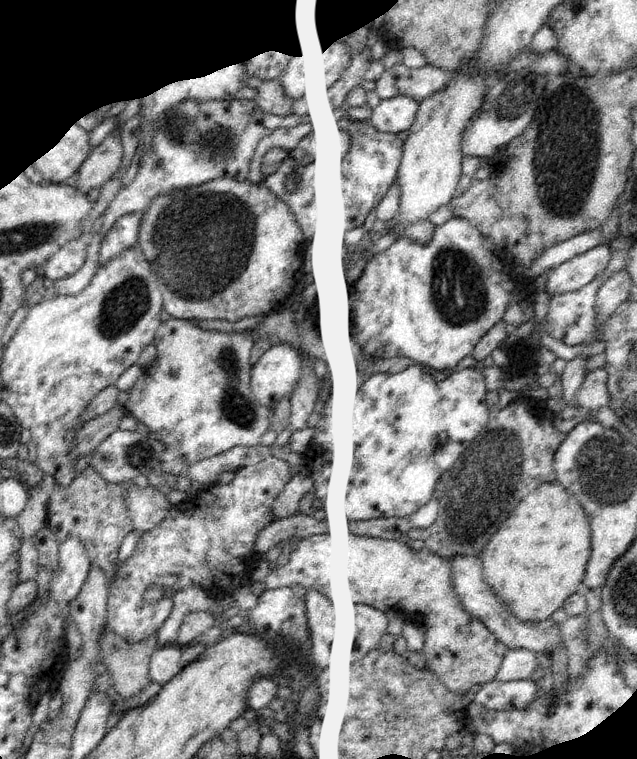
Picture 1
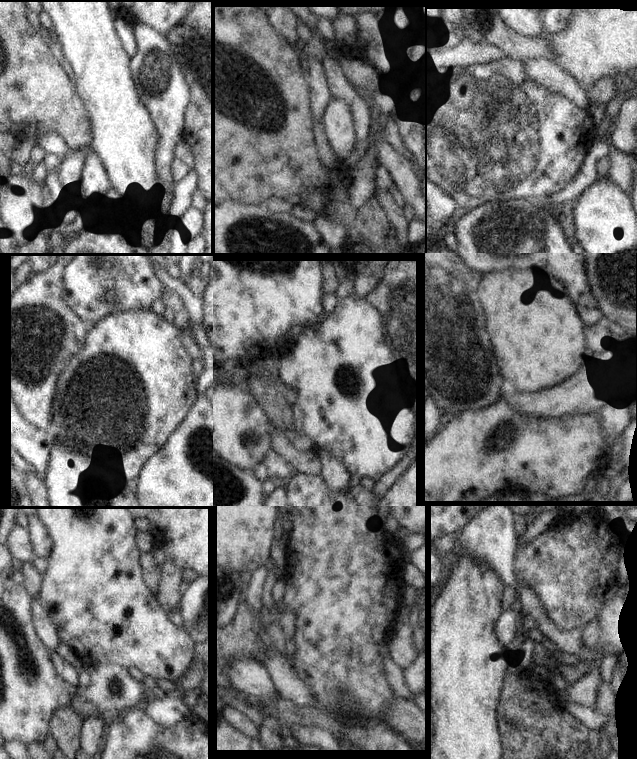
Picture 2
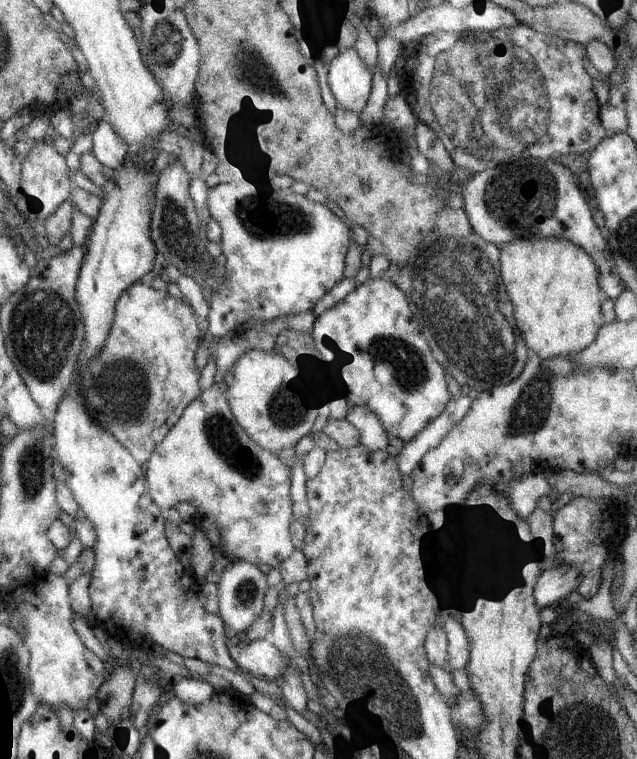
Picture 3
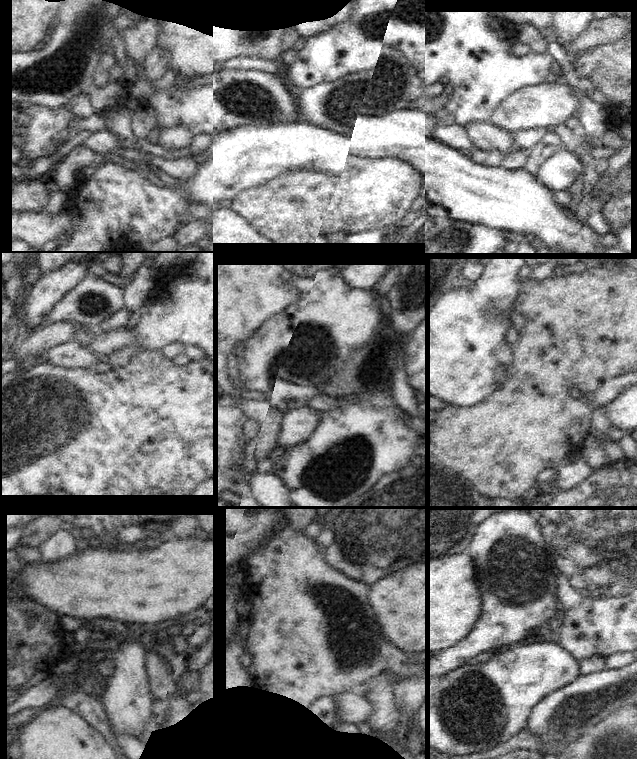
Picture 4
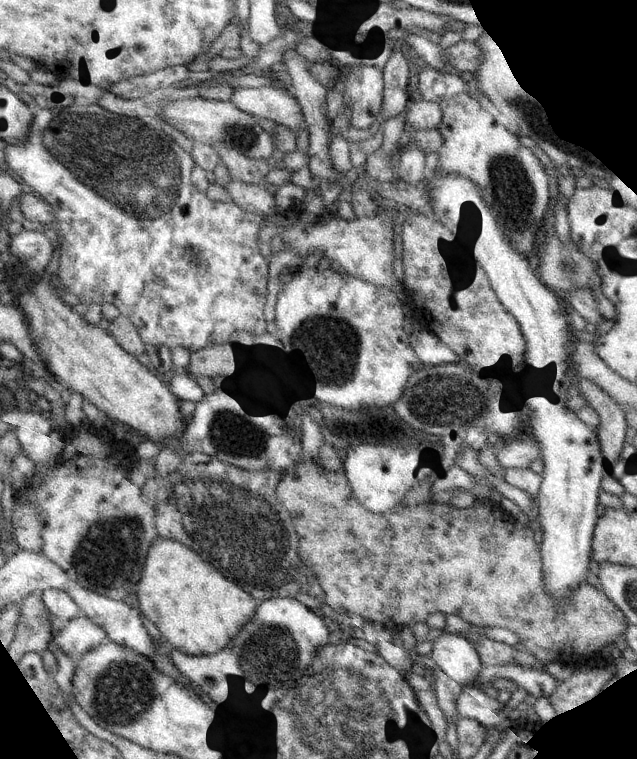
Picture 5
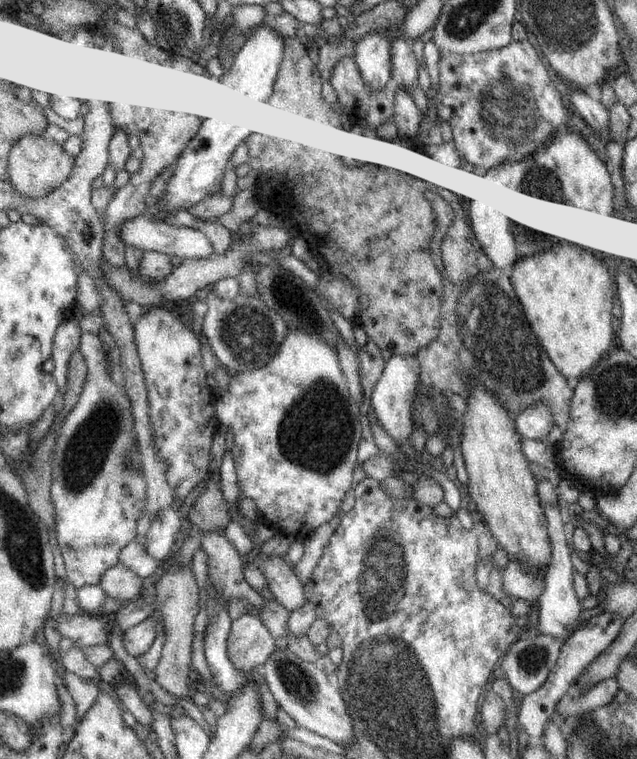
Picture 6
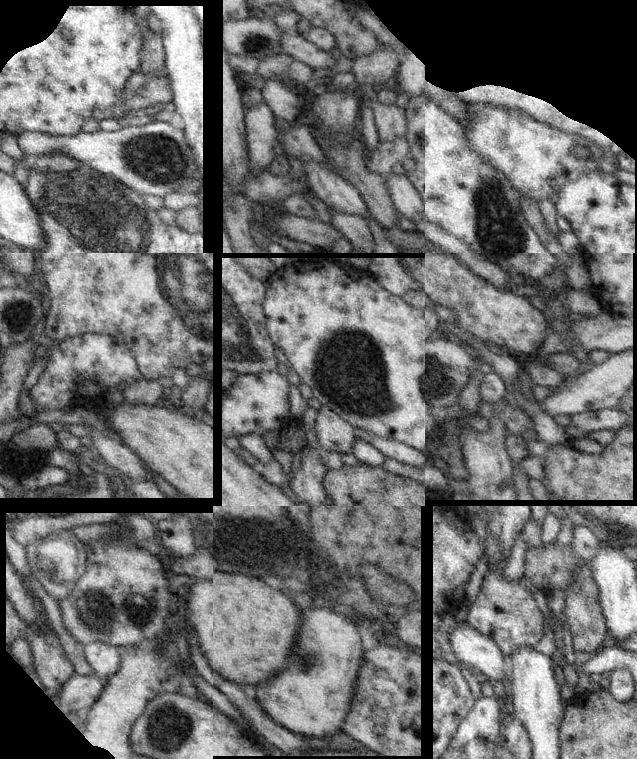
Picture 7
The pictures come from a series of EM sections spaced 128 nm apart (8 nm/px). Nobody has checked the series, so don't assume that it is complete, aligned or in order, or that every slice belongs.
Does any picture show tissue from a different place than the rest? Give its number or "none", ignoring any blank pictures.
none

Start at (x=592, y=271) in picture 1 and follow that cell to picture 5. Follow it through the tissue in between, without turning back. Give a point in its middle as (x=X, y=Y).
(x=455, y=655)

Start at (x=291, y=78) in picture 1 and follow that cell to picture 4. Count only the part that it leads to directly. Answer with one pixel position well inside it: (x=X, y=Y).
(x=547, y=105)

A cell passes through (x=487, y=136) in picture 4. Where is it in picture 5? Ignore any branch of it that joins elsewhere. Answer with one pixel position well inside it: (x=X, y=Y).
(x=612, y=426)

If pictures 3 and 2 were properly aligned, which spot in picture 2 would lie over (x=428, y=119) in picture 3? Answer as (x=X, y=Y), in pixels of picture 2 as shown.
(x=419, y=152)

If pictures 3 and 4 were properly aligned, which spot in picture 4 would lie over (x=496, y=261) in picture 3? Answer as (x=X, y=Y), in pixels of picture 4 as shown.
(x=446, y=549)

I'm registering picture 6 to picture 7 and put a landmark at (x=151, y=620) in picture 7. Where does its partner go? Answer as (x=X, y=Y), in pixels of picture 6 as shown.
(x=625, y=365)

